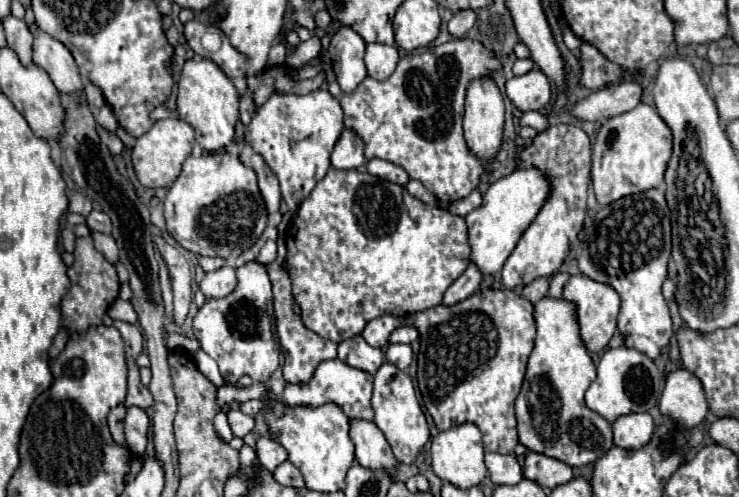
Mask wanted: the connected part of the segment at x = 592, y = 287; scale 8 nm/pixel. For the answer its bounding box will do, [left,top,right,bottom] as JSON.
[563,274,621,354]

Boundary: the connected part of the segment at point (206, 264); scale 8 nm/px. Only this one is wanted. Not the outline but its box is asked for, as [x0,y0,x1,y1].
[199,256,227,272]

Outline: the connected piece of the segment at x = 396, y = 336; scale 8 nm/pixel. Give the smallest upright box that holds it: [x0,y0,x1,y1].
[389,326,417,344]

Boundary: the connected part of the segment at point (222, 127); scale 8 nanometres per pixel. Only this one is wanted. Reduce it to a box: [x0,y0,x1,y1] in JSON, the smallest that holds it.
[177,58,239,152]

